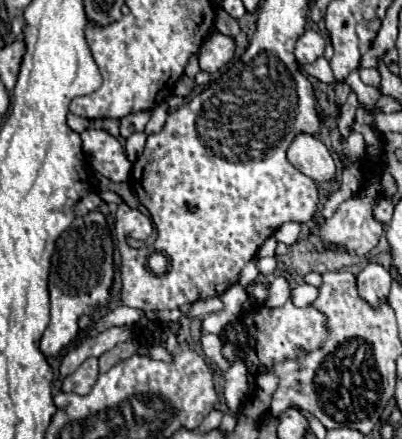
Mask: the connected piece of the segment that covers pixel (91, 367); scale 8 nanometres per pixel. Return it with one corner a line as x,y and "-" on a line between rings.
88,358
88,360
84,360
84,364
76,372
72,372
70,376
64,378
62,390
76,392
76,394
88,394
90,388
94,386
96,378
98,378
98,360

